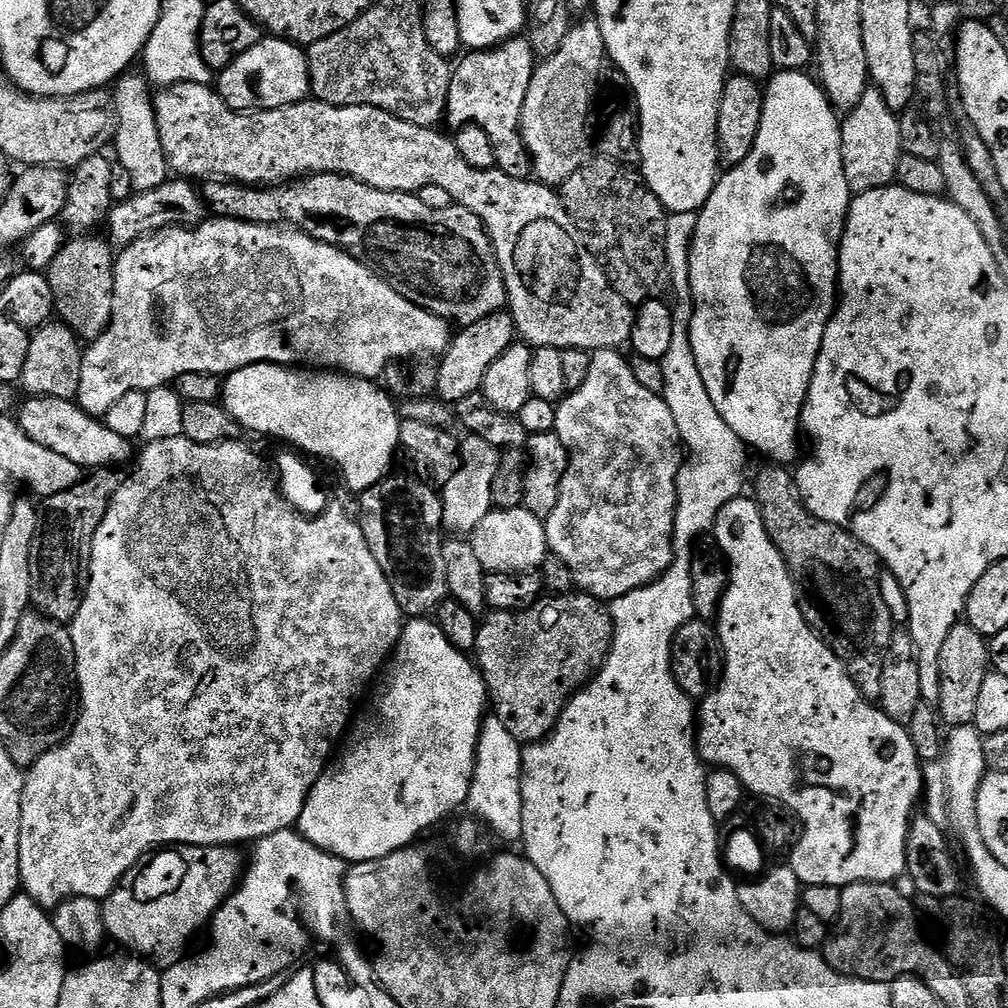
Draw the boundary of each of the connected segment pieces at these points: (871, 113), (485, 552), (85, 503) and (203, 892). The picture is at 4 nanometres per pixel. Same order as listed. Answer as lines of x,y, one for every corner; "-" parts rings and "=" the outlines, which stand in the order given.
870,86
862,94
862,102
843,117
840,125
842,142
842,166
846,182
853,193
869,192
889,187
895,181
898,162
902,155
900,147
900,118
890,110
879,88
=
496,508
478,522
478,526
470,533
470,539
478,559
487,572
535,572
543,564
547,556
548,543
544,521
539,520
530,510
519,508
=
97,468
89,471
79,484
43,501
38,534
30,554
31,607
59,624
72,621
84,601
94,534
98,534
98,526
102,526
102,518
106,518
106,510
120,489
122,476
118,473
110,468
=
178,844
153,851
132,867
103,901
107,935
158,969
174,966
184,959
196,932
205,931
216,911
236,891
246,872
246,856
240,852
239,847
223,844

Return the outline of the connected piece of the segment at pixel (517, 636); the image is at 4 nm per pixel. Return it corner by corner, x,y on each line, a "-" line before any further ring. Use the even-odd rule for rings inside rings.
573,590
567,594
556,594
551,598
541,598
535,604
528,608
523,608
520,612
498,612
493,611
491,614
483,617
480,629
478,630
478,642
474,653
475,663
478,665
480,672
484,676
484,681
488,687
488,698
491,707
494,709
494,715
500,719
502,726
514,734
514,738
520,741
521,745
527,746
536,743
537,740
543,740
545,736
551,733
555,728
558,718
564,713
564,705
599,673
600,667
606,662
606,658
612,649
612,638
616,634
616,628
612,625
612,613
609,605
602,600
595,600
586,592

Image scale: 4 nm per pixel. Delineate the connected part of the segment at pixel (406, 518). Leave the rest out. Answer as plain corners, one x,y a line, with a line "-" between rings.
389,474
359,493
358,523
366,534
370,554
378,558
378,566
382,566
382,574
386,574
405,617
424,618
435,613
443,600
449,599
446,558
442,558
445,537
440,536
444,502
431,483
423,484
416,476
396,475

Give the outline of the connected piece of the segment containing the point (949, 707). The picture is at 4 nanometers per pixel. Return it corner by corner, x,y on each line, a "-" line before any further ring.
967,622
955,624
946,634
946,642
942,642
942,654
938,658
940,671
940,703
938,711
945,725
957,728
972,723
978,706
978,693
982,690
982,682
990,670
988,655
989,641
978,630
971,628

